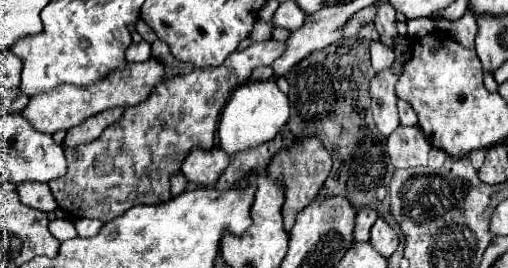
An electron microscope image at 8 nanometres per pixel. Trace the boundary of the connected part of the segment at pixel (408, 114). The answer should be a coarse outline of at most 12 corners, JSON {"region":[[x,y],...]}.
{"region":[[399,101],[401,125],[415,127],[417,113],[407,101]]}

